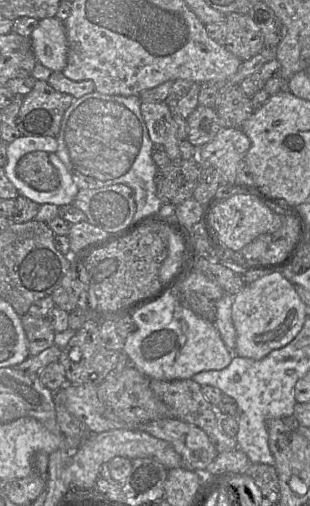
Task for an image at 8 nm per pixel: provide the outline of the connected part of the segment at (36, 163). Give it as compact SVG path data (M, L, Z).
M33 151L22 156L16 165L16 175L28 186L41 192L55 191L61 184L60 173L45 151Z

